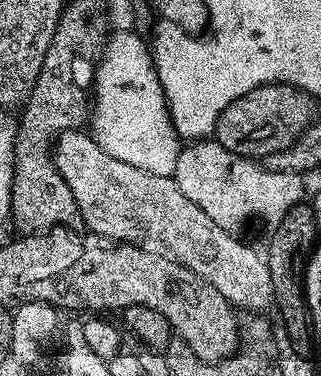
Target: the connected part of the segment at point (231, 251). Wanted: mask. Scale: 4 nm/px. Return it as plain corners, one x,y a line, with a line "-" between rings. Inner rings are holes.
67,129
58,132
57,139
53,143
53,162
59,171
59,175
63,175
63,183
67,183
67,187
71,187
71,195
75,195
75,203
80,220
85,221
84,228
91,233
98,233
101,237
110,237
112,241
128,241
130,243
148,243
153,247
160,247
168,256
180,265
186,265
196,277
202,277
211,287
215,287
215,291
219,291
219,295
223,295
223,299
227,299
229,304
236,307
238,310
250,309
248,312
253,315
264,314
265,308
270,308
273,305
273,288
271,287
271,271
265,270
265,266
258,260
256,251
252,244
239,241
237,236
232,232
221,229
207,217
200,207
196,206
191,199
187,199
183,192
176,185
173,177
164,177
163,175
151,175
151,171
139,171
139,167
131,167
131,163
119,163
119,159
115,159
111,155
107,155
107,151
103,151
103,147
99,147
97,142
93,140
88,132
78,129

